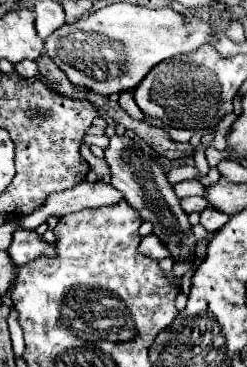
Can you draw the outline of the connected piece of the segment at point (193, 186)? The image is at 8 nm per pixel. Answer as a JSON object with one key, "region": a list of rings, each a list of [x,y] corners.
{"region":[[[186,180],[173,186],[174,192],[179,199],[189,196],[203,196],[204,186],[197,180]]]}

